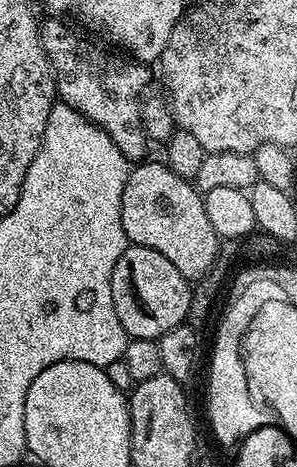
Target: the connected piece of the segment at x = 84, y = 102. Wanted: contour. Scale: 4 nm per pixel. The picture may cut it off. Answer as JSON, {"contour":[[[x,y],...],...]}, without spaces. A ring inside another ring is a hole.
{"contour":[[[58,18],[43,19],[40,24],[42,45],[54,68],[57,95],[89,119],[101,124],[106,133],[121,146],[127,160],[145,161],[146,124],[142,121],[142,95],[150,84],[151,69],[101,43],[93,44],[81,36],[81,31],[78,33],[73,30],[78,31]]]}

